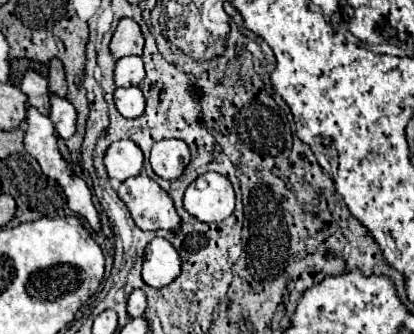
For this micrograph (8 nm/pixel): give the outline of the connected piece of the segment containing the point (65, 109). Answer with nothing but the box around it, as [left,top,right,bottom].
[50,94,76,138]

